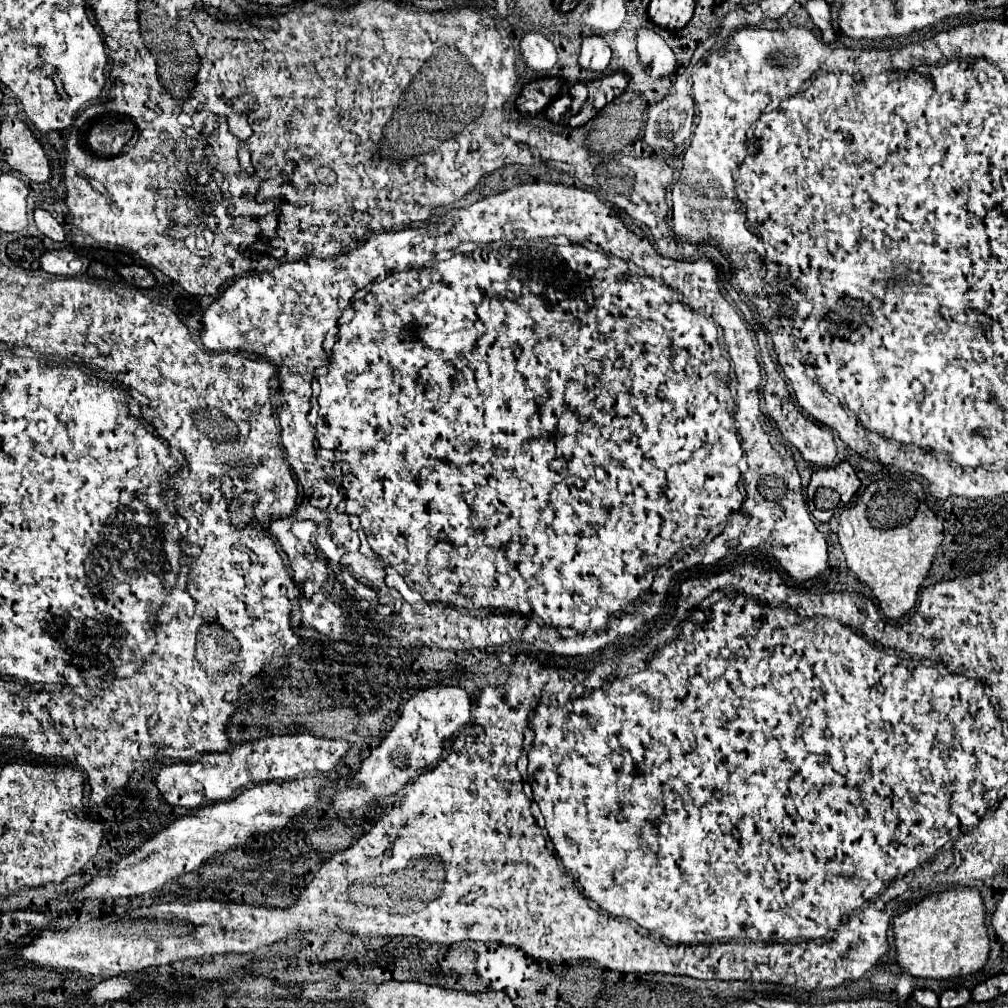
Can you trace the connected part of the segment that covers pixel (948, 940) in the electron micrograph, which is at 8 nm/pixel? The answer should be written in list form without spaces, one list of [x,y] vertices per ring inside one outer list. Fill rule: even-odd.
[[[956,887],[936,897],[926,897],[906,913],[896,915],[894,945],[900,969],[920,979],[950,979],[976,973],[984,967],[990,951],[984,913],[978,889]]]

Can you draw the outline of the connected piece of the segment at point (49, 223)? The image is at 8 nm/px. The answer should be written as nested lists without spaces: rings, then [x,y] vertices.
[[[36,209],[36,211],[34,211],[34,223],[36,223],[36,227],[38,227],[46,237],[50,237],[52,241],[64,241],[64,239],[66,239],[64,225],[58,223],[48,211]]]

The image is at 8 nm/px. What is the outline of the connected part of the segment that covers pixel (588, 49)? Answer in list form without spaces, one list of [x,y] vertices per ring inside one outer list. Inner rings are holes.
[[[592,35],[592,37],[586,37],[582,41],[582,51],[580,51],[580,57],[578,57],[580,69],[604,73],[606,67],[610,65],[610,59],[612,59],[610,47],[606,45],[606,41],[602,37]]]

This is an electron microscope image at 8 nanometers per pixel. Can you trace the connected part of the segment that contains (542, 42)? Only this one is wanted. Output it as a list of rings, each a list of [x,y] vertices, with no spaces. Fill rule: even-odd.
[[[526,33],[520,41],[522,61],[534,71],[548,71],[556,65],[554,45],[540,33]]]

